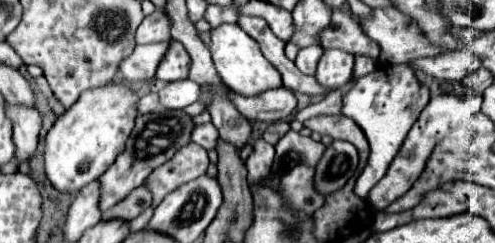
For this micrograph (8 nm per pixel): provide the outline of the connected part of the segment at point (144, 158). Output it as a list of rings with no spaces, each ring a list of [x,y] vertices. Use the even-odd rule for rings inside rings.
[[[154,111],[136,117],[136,125],[126,141],[124,151],[116,157],[114,165],[98,177],[100,183],[100,211],[108,211],[124,197],[128,197],[144,179],[162,163],[166,163],[182,145],[190,143],[190,133],[194,129],[192,119],[184,111]]]

